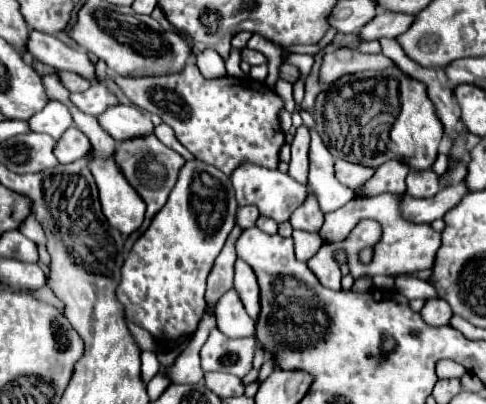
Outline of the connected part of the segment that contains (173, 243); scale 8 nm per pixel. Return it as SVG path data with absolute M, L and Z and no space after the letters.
M199 159L187 161L177 177L173 191L169 193L163 209L153 217L149 229L129 251L121 267L121 283L117 287L117 299L125 309L127 321L149 331L159 343L177 341L195 333L197 323L205 311L205 279L213 267L215 257L221 253L231 229L235 227L237 201L231 181L225 173Z

